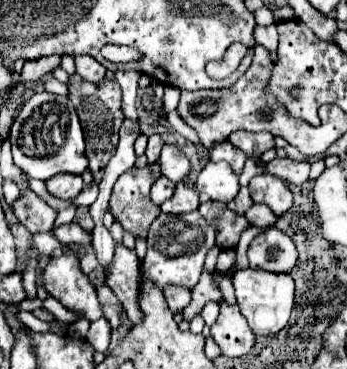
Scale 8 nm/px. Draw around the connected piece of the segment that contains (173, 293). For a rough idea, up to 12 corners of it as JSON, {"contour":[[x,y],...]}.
{"contour":[[169,286],[165,300],[173,313],[182,313],[191,301],[191,290]]}

